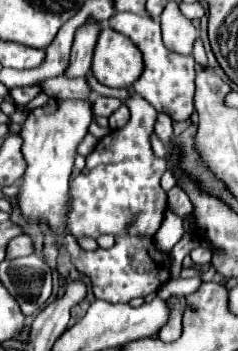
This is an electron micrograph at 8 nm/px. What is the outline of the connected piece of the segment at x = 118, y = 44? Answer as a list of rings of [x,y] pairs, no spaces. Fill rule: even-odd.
[[[105,25],[93,55],[93,75],[97,81],[107,87],[127,89],[139,79],[143,69],[145,61],[137,45]]]

